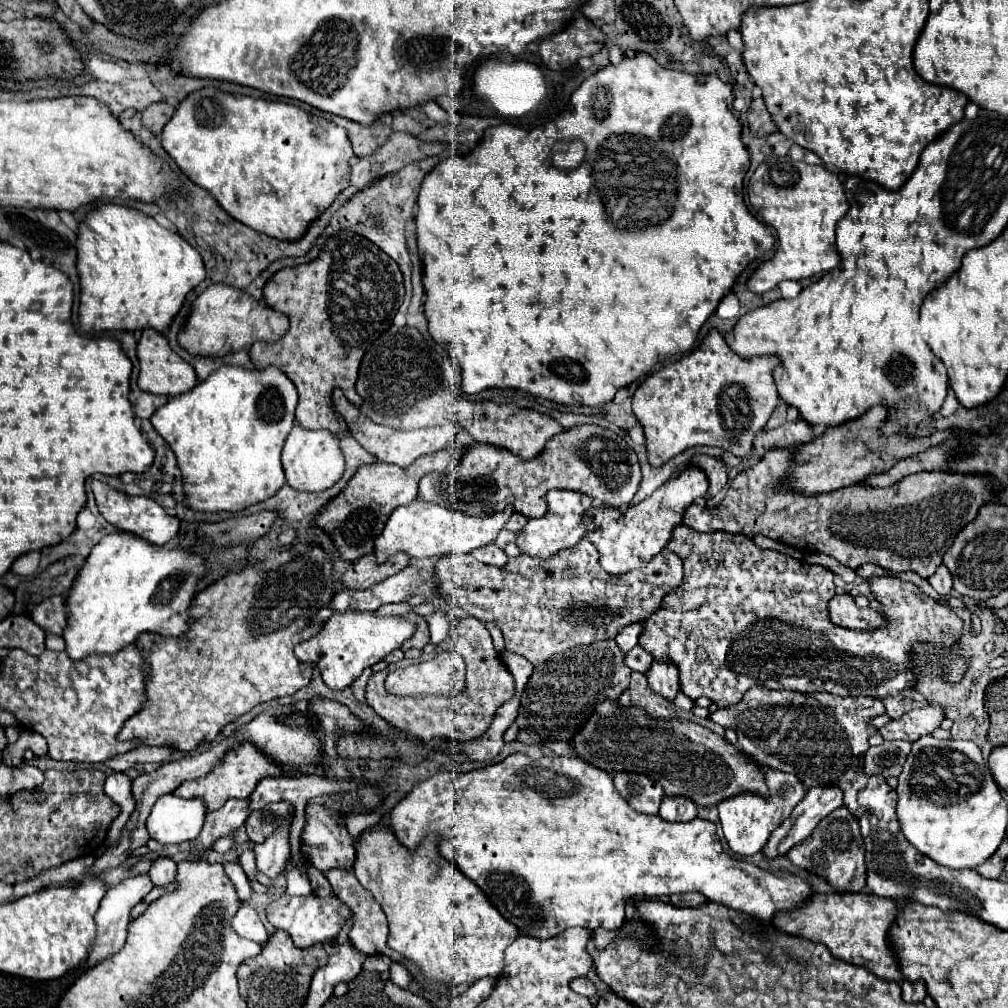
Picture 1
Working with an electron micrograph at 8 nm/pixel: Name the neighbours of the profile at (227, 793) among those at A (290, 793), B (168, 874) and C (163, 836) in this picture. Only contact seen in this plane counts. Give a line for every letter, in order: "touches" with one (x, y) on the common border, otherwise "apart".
A: touches (261, 779)
B: apart
C: touches (192, 798)

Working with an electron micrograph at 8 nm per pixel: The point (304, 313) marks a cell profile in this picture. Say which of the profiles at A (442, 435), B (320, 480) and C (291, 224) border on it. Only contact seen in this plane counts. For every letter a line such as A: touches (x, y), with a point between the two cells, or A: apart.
A: touches (332, 402)
B: touches (316, 429)
C: apart

